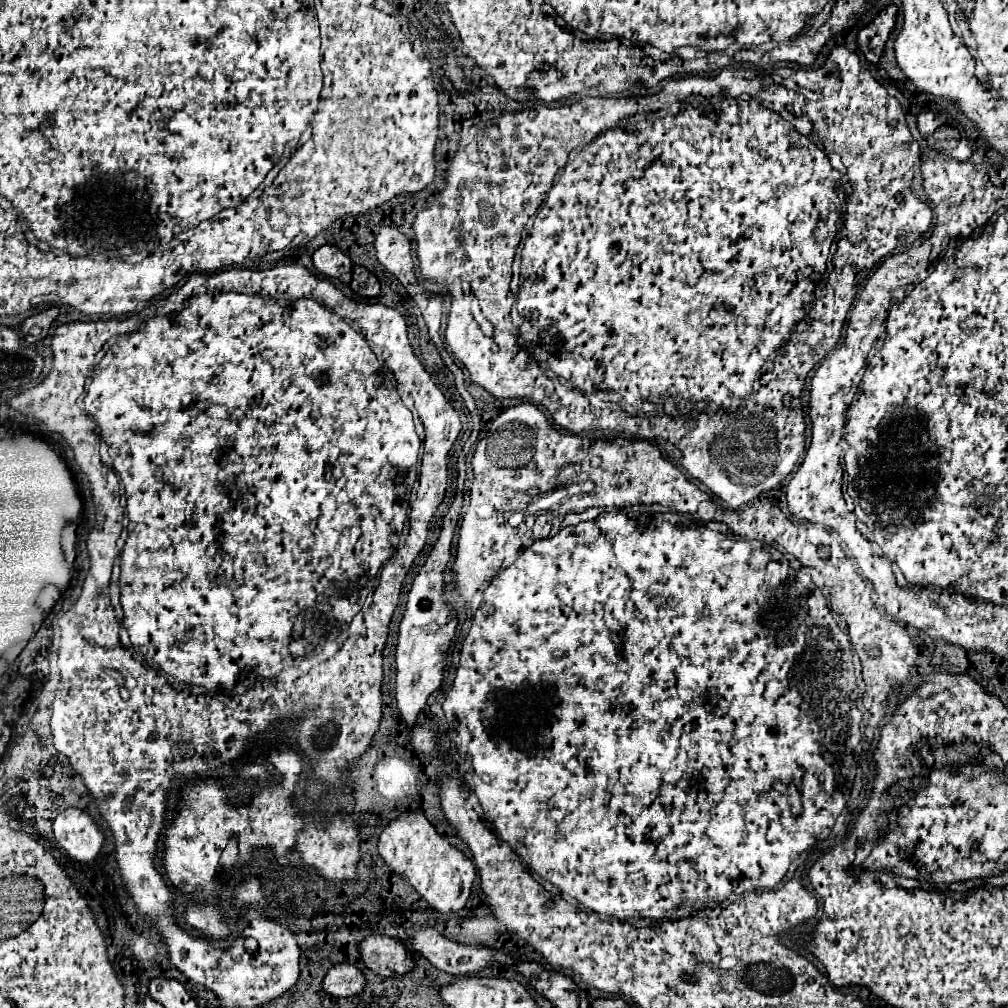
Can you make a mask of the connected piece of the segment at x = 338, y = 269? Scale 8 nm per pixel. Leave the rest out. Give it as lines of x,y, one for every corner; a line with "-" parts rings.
322,245
314,251
312,255
314,267
326,275
326,277
334,277
340,279
342,283
350,283
350,273
352,273
352,263
350,259
334,245

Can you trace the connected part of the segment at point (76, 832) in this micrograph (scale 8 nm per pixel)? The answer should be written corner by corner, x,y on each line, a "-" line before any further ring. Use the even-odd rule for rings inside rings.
66,809
54,819
56,843
76,861
92,861
102,843
104,835
92,817
80,809

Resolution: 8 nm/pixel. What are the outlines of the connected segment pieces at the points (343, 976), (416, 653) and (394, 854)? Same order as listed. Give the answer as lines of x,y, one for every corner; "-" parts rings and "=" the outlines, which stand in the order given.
348,963
330,967
326,977
322,979
322,989
332,997
358,995
362,987
364,987
364,975
360,973
360,969
=
457,481
458,495
450,507
450,511
444,517
442,523
442,533
440,539
436,541
432,553
428,555
424,567
420,569
418,577
412,583
410,595
408,595
408,605
404,619
400,623
400,635
396,643
396,701
402,719
406,721
408,727
416,723
418,713
426,705
426,699
430,697
432,691
436,691
442,683
442,671
444,671
444,653
450,645
450,639
456,631
456,617
450,617
450,609
442,601
442,573
446,569
446,563
450,559
450,547
452,547
452,537
454,529
460,519
460,509
462,509
462,491
464,491
464,482
459,487
=
404,811
398,819
390,821
378,837
378,855
440,913
456,913
466,905
476,879
476,869
464,853
434,831
422,813

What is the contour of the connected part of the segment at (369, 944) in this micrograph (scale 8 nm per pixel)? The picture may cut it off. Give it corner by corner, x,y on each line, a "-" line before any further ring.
370,935
358,941
356,949
362,957
362,963
382,977
402,975
414,967
408,949
400,941
386,935

